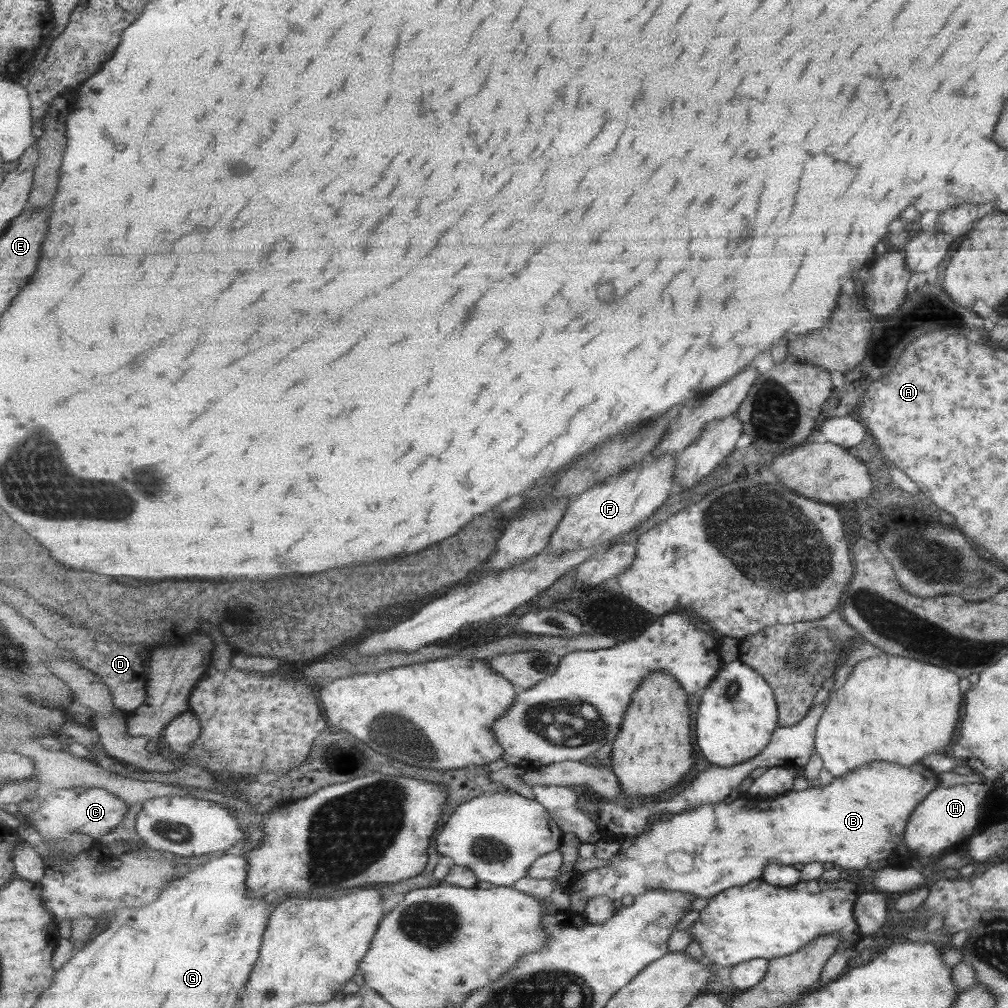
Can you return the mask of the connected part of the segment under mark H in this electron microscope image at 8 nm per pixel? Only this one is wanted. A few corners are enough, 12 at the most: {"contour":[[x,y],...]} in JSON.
{"contour":[[938,785],[902,843],[933,856],[973,832],[998,789]]}

